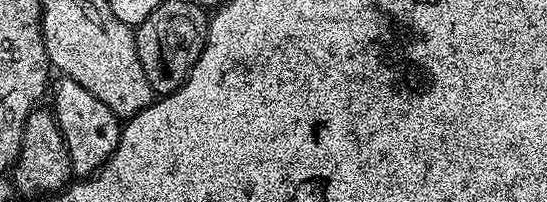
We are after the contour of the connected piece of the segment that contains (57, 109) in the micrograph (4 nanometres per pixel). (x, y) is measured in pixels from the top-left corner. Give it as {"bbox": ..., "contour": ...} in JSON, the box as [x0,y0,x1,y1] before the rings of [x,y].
{"bbox":[51,77,123,179],"contour":[[[62,77],[60,81],[61,83],[57,87],[54,85],[51,90],[51,96],[53,92],[51,113],[56,119],[69,153],[70,171],[78,179],[87,178],[96,174],[113,155],[121,139],[123,126],[117,115],[111,112],[111,108],[107,108],[103,100],[91,96],[91,92],[83,88],[83,84],[75,84],[75,80],[67,77]]]}

